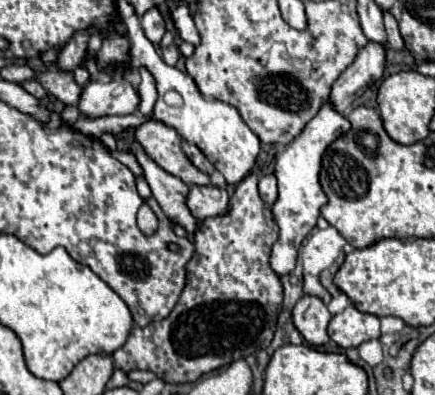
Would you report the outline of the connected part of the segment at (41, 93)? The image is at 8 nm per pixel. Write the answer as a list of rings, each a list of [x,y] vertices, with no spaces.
[[[28,79],[28,81],[22,81],[20,83],[20,87],[24,89],[24,91],[28,91],[30,95],[34,95],[34,97],[38,97],[38,99],[44,99],[48,93],[44,91],[44,87],[36,81],[36,79]]]

